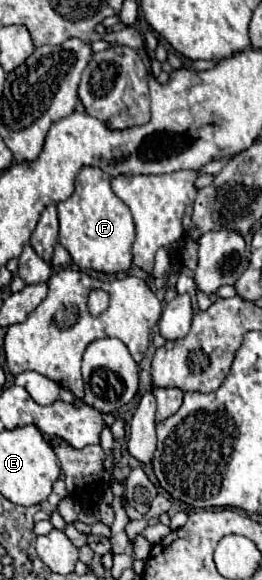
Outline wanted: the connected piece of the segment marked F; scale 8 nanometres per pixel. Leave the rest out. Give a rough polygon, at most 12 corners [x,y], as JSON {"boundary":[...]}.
{"boundary":[[81,167],[57,211],[79,269],[121,273],[135,241],[107,173]]}

